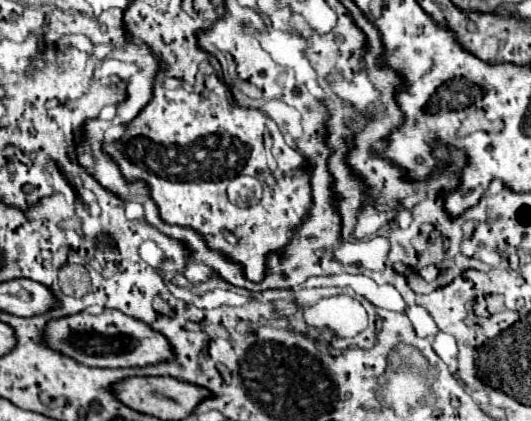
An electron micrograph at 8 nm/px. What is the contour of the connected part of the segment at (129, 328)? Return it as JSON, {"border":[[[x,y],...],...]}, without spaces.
{"border":[[[105,309],[103,315],[97,317],[81,311],[73,317],[55,319],[47,325],[45,337],[51,349],[57,349],[89,367],[147,367],[175,359],[173,347],[165,335],[151,329],[147,323],[115,309]]]}

